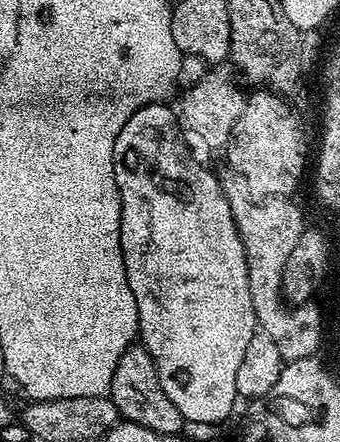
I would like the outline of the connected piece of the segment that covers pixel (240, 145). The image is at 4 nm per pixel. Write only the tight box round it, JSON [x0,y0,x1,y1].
[224,92,306,199]

